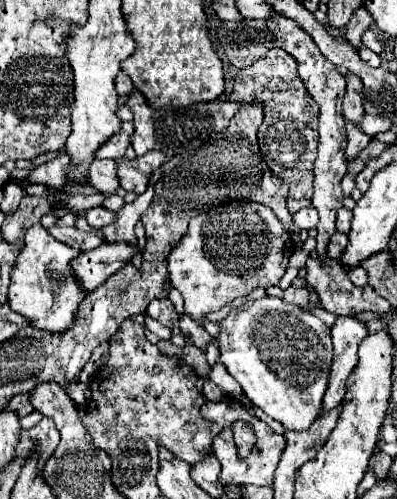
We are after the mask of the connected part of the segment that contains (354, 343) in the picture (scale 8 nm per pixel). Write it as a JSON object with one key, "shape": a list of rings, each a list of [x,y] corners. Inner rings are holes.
{"shape":[[[339,317],[331,329],[331,337],[333,337],[333,365],[327,393],[323,395],[321,415],[341,403],[345,393],[345,381],[357,365],[357,347],[367,337],[367,327],[365,323],[355,321],[353,317]]]}

